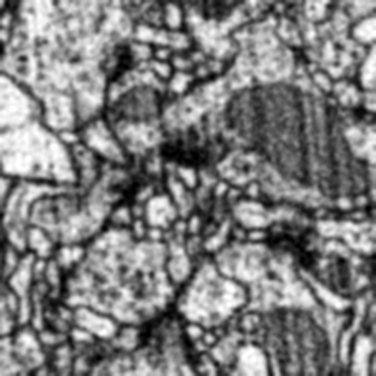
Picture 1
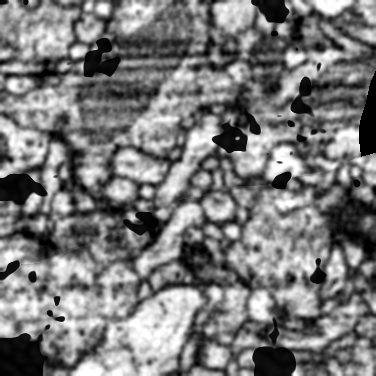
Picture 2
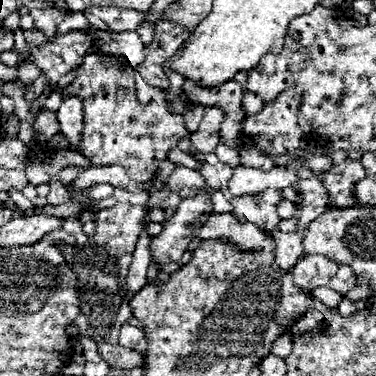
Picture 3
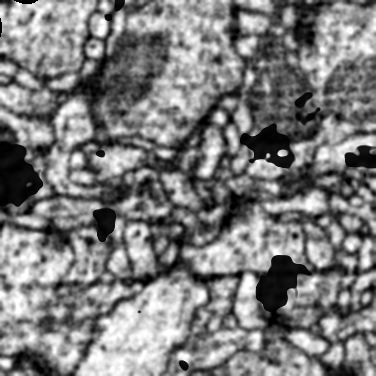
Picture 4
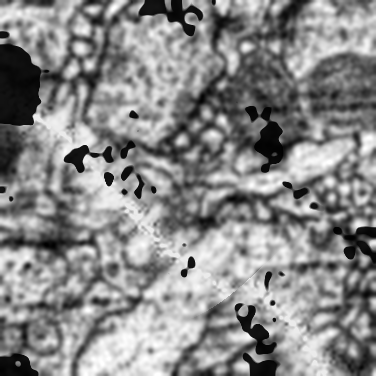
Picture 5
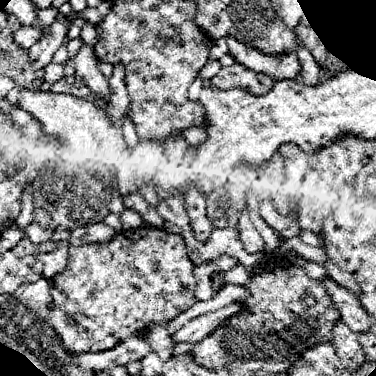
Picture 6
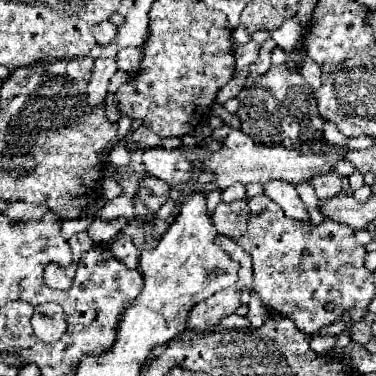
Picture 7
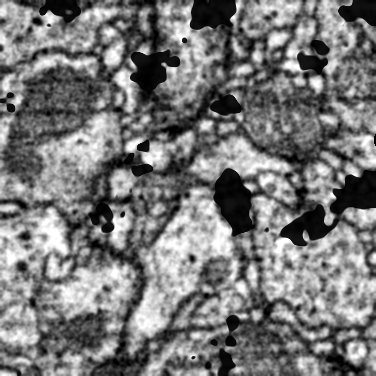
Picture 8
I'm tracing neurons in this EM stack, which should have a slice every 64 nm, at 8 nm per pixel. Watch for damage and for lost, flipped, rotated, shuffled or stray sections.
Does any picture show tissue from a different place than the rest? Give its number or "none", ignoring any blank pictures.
none

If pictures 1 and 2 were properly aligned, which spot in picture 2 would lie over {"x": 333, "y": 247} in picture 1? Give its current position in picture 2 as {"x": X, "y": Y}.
{"x": 243, "y": 51}

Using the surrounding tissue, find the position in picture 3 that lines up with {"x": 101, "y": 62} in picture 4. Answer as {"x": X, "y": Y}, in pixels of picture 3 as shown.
{"x": 275, "y": 332}

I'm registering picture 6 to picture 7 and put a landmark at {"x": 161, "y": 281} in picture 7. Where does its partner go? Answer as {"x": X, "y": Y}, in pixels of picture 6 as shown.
{"x": 263, "y": 136}

